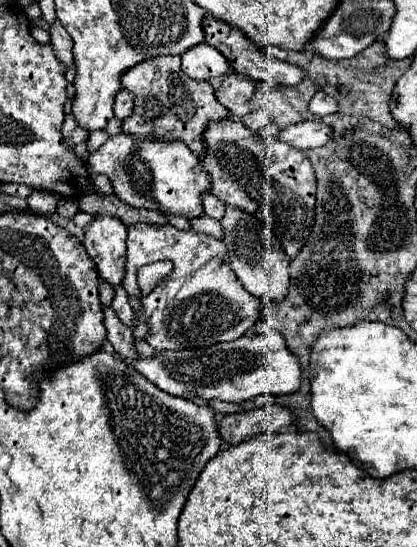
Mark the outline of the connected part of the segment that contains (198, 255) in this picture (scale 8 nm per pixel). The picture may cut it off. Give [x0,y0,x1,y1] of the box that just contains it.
[123,222,263,350]

